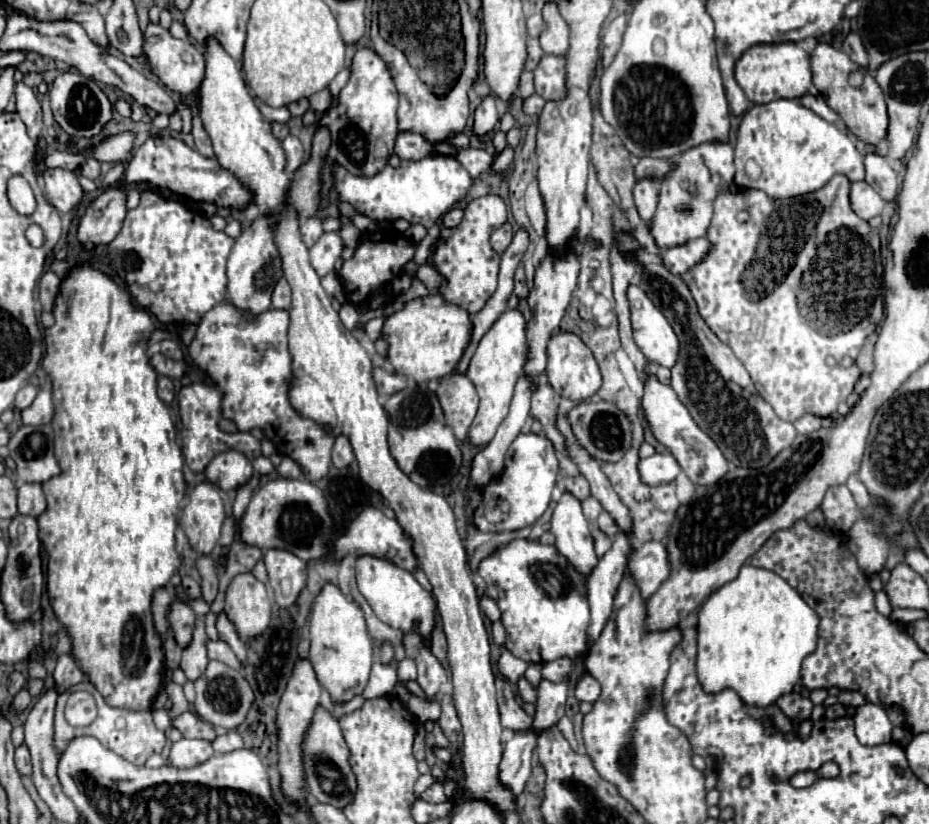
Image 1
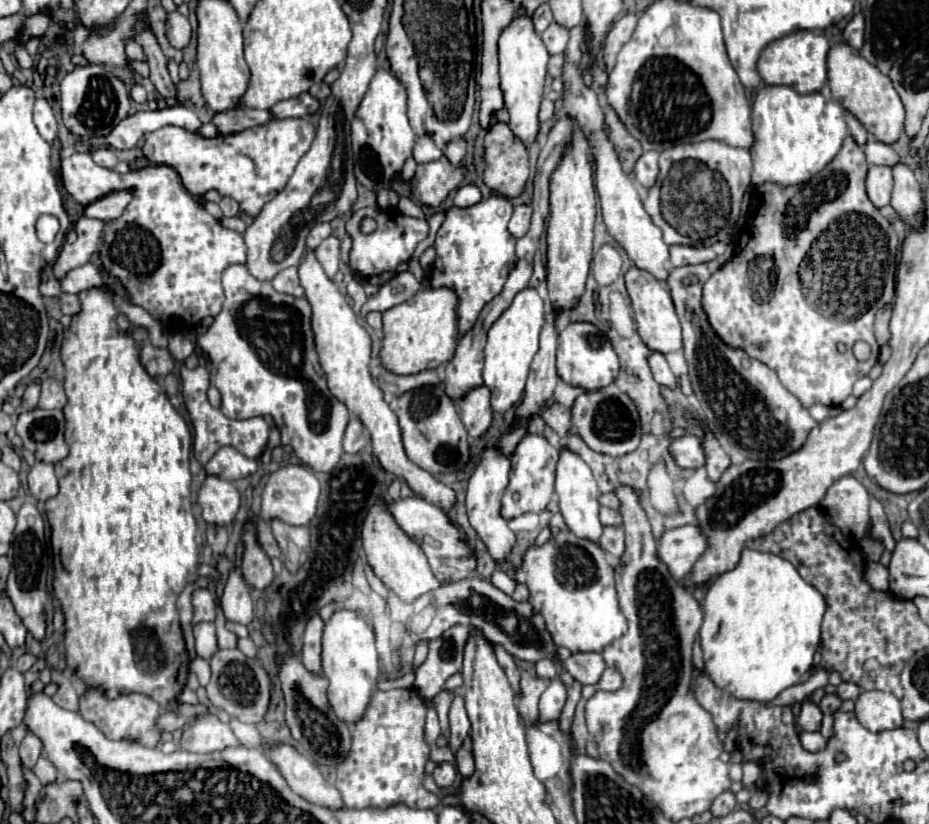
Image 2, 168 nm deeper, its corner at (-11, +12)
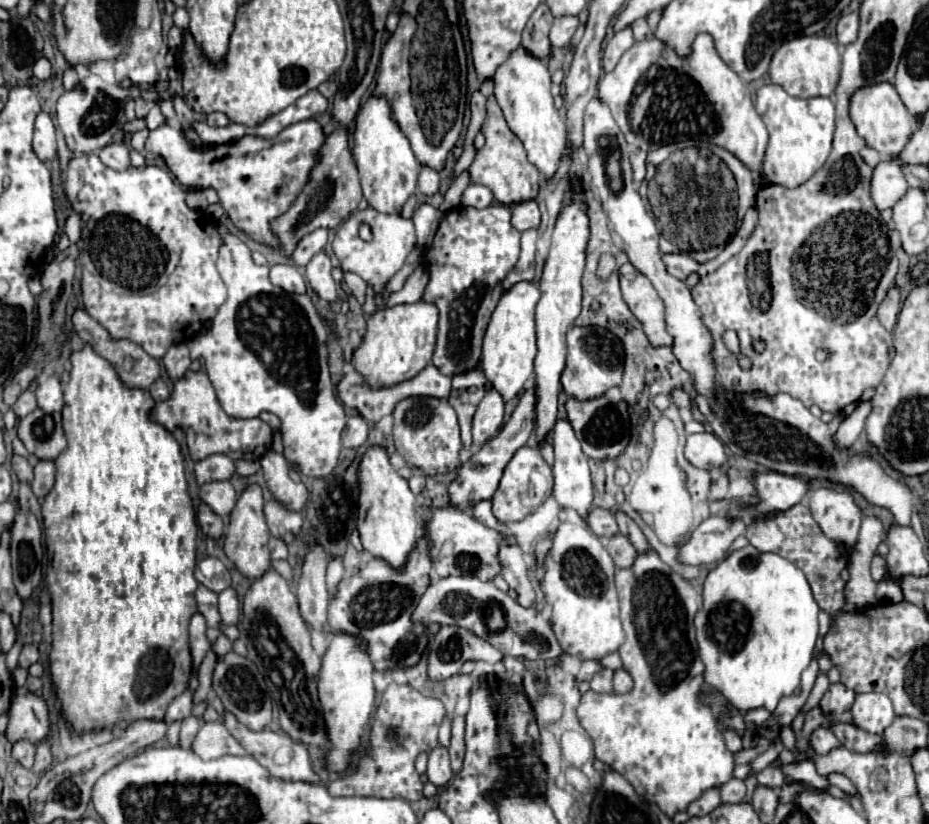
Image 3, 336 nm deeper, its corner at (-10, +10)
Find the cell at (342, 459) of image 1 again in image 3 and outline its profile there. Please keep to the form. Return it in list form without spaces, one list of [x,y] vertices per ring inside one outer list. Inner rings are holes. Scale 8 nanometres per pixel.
[[[351,415],[343,429],[343,437],[341,437],[343,445],[351,447],[351,449],[361,447],[367,441],[367,431],[369,431],[367,421],[361,415]]]

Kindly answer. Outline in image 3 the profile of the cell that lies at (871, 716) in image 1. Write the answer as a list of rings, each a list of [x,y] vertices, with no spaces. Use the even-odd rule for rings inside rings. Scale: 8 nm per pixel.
[[[861,693],[857,695],[853,707],[853,723],[859,729],[881,735],[895,719],[891,699],[885,693]]]

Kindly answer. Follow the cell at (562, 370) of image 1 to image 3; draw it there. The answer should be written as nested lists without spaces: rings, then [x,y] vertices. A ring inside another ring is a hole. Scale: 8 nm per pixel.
[[[573,327],[567,333],[567,367],[561,375],[563,391],[579,401],[601,397],[607,389],[617,387],[623,377],[623,345],[619,337],[603,327]]]

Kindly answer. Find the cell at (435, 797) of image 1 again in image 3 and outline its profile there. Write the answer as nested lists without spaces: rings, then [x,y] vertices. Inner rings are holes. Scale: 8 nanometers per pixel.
[[[435,747],[429,753],[427,777],[435,787],[445,787],[453,779],[453,771],[449,767],[449,751],[445,747]]]

